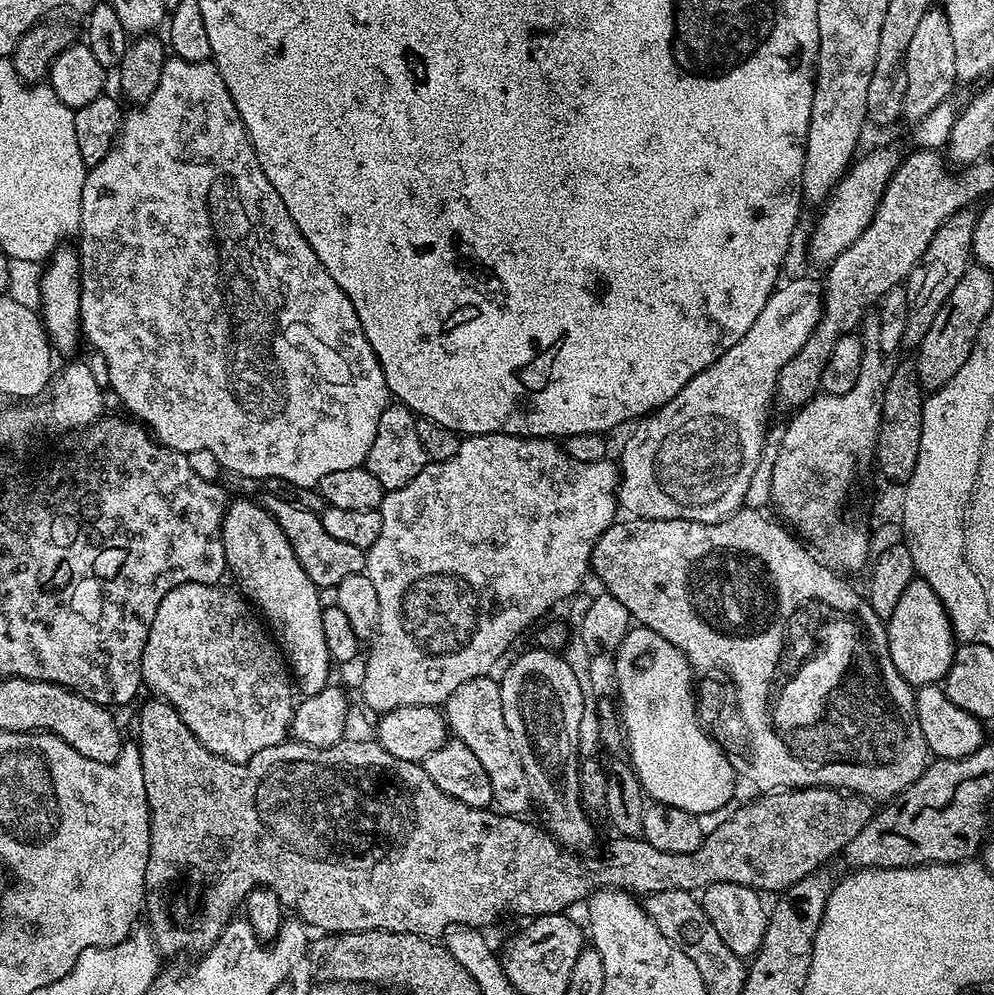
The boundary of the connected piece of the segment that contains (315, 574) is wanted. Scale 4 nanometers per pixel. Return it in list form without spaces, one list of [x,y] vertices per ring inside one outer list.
[[[265,491],[259,497],[259,504],[263,506],[270,515],[282,526],[298,562],[302,562],[302,570],[306,570],[306,578],[314,582],[317,588],[324,586],[337,587],[342,578],[350,578],[350,574],[364,572],[366,568],[365,549],[358,546],[350,546],[350,542],[338,542],[322,527],[319,515],[308,508],[301,508],[299,504],[292,504],[274,494]]]

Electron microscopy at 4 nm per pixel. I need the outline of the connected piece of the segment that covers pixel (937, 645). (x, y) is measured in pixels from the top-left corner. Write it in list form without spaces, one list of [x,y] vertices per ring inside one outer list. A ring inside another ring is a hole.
[[[914,579],[902,593],[894,614],[886,622],[890,658],[906,683],[913,686],[943,681],[950,670],[958,641],[952,634],[952,623],[934,590],[925,580]]]

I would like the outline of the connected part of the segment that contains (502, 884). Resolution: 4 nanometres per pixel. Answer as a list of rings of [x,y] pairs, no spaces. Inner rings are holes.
[[[148,698],[144,705],[140,708],[140,721],[137,722],[136,728],[140,731],[140,740],[138,739],[138,747],[140,749],[140,761],[142,762],[142,782],[146,782],[146,798],[148,799],[148,813],[150,814],[150,858],[146,862],[146,882],[144,883],[144,908],[146,909],[146,927],[151,932],[156,948],[160,951],[161,957],[168,958],[168,956],[176,956],[179,952],[196,952],[195,954],[207,953],[208,949],[216,943],[216,939],[219,938],[224,929],[228,927],[230,921],[237,915],[237,910],[243,905],[247,896],[255,888],[269,888],[275,892],[280,899],[283,907],[287,909],[289,913],[295,914],[309,929],[315,930],[315,928],[321,928],[319,931],[324,934],[339,934],[341,932],[373,932],[374,930],[382,930],[383,932],[405,932],[406,934],[418,934],[419,936],[427,936],[429,938],[440,938],[443,937],[444,933],[450,928],[456,927],[458,924],[464,924],[467,928],[478,928],[483,929],[484,924],[492,924],[499,916],[504,916],[509,912],[512,916],[528,916],[524,918],[535,918],[538,916],[549,916],[555,912],[563,913],[568,910],[571,904],[587,901],[588,897],[595,891],[602,888],[623,888],[625,892],[631,892],[633,894],[649,894],[652,892],[662,892],[670,890],[680,890],[691,892],[693,894],[699,893],[701,890],[708,888],[712,884],[718,882],[734,882],[738,886],[746,886],[752,888],[754,891],[761,894],[779,894],[785,892],[790,886],[794,886],[794,882],[798,882],[802,878],[806,878],[810,873],[817,870],[823,869],[824,864],[831,856],[839,857],[844,851],[844,847],[850,842],[850,838],[854,838],[854,834],[858,834],[858,830],[862,830],[862,826],[866,826],[866,822],[872,819],[874,815],[874,808],[869,801],[865,800],[863,796],[857,796],[854,792],[846,792],[838,788],[781,788],[779,790],[768,790],[763,794],[756,794],[749,804],[744,804],[741,808],[733,807],[729,811],[728,817],[720,826],[718,830],[714,830],[713,833],[705,835],[704,841],[698,846],[698,850],[690,850],[690,854],[670,854],[666,850],[658,850],[655,846],[650,846],[650,842],[646,842],[642,838],[633,838],[630,836],[620,836],[612,840],[608,844],[608,857],[605,860],[592,860],[587,864],[584,858],[579,855],[573,854],[571,851],[565,850],[560,843],[553,840],[551,835],[543,827],[537,826],[535,828],[532,824],[527,824],[527,819],[519,816],[509,816],[499,810],[489,810],[488,808],[475,808],[474,806],[466,806],[466,802],[458,802],[458,798],[450,798],[450,794],[442,794],[442,790],[438,790],[438,786],[434,786],[434,782],[430,778],[430,774],[426,774],[423,763],[415,764],[414,762],[402,762],[402,758],[394,758],[394,754],[390,754],[379,744],[375,739],[369,738],[369,740],[351,740],[351,738],[345,738],[340,743],[334,746],[326,746],[325,748],[319,748],[318,746],[306,746],[305,744],[298,744],[295,742],[285,742],[278,746],[266,746],[266,750],[258,750],[258,754],[254,754],[246,762],[239,764],[233,760],[228,760],[225,756],[219,756],[214,754],[210,750],[206,750],[206,746],[202,746],[202,742],[198,742],[198,738],[194,738],[194,734],[190,730],[190,726],[186,726],[186,722],[182,722],[182,718],[178,714],[178,710],[174,710],[174,706],[170,706],[165,700],[159,698]]]

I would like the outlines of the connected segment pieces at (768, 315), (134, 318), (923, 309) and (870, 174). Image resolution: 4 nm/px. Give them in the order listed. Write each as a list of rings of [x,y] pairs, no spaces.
[[[800,276],[789,284],[781,283],[762,306],[762,314],[754,318],[754,326],[722,354],[702,374],[690,378],[686,386],[670,402],[648,413],[635,425],[618,459],[620,483],[618,504],[629,517],[642,520],[689,520],[717,524],[744,507],[750,478],[762,454],[768,411],[774,405],[778,374],[819,324],[824,310],[824,284],[818,279]]]
[[[175,58],[165,59],[162,78],[158,78],[158,90],[150,94],[146,103],[133,107],[123,113],[120,122],[120,132],[116,136],[116,143],[98,162],[98,166],[87,169],[85,182],[82,186],[82,210],[80,211],[80,231],[78,233],[78,251],[80,253],[80,330],[85,341],[88,340],[96,347],[98,355],[104,359],[104,368],[108,371],[108,380],[112,383],[112,388],[116,391],[116,396],[133,412],[139,423],[147,426],[153,437],[168,448],[173,448],[175,452],[193,454],[192,452],[209,452],[222,467],[228,472],[237,472],[240,476],[249,476],[252,480],[265,482],[270,478],[284,478],[292,482],[295,486],[304,488],[316,488],[326,474],[334,474],[334,470],[350,470],[359,468],[365,463],[370,454],[370,446],[374,442],[374,434],[378,434],[378,418],[382,418],[382,410],[390,403],[390,393],[386,386],[386,374],[382,374],[382,366],[362,330],[362,322],[358,322],[358,314],[346,298],[342,286],[330,278],[326,266],[318,262],[318,254],[302,238],[298,226],[294,226],[294,218],[290,218],[290,210],[286,210],[286,202],[278,198],[278,190],[270,186],[270,178],[262,174],[262,166],[258,162],[258,154],[254,154],[254,146],[246,134],[246,126],[238,114],[238,106],[234,106],[234,98],[230,98],[230,90],[226,90],[226,82],[222,82],[222,74],[216,69],[216,65],[211,62],[186,62]]]
[[[964,207],[950,217],[945,224],[934,234],[934,238],[927,246],[926,252],[917,262],[906,279],[906,334],[904,344],[918,346],[922,338],[926,338],[926,330],[930,330],[938,310],[942,310],[942,302],[950,298],[950,290],[958,286],[958,278],[970,267],[972,255],[972,239],[974,238],[974,226],[977,213],[971,207]]]
[[[892,146],[876,148],[862,156],[863,154],[837,181],[836,187],[823,205],[824,213],[817,220],[808,244],[808,252],[816,264],[822,264],[822,266],[831,264],[870,226],[890,178],[902,159],[901,152],[899,153]]]

